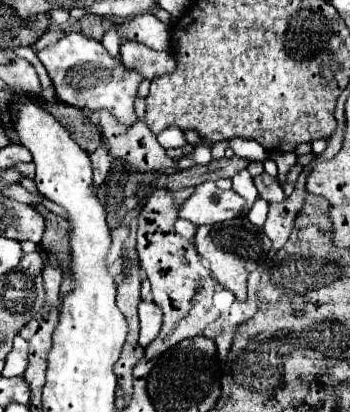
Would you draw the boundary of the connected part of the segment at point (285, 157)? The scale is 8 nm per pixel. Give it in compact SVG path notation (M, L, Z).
M289 152L289 154L271 154L271 160L275 160L275 164L279 168L277 180L281 182L281 186L287 184L287 176L289 176L289 170L293 168L293 164L295 164L295 158L297 158L295 152Z

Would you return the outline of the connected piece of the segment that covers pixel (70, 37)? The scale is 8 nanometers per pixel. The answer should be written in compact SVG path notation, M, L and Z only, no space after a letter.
M67 32L59 42L39 50L37 56L41 64L47 68L47 74L55 86L55 94L61 102L87 112L105 108L111 114L115 114L123 124L135 122L133 100L137 96L137 86L143 80L143 76L123 68L119 60L107 54L101 42L91 40L79 32Z

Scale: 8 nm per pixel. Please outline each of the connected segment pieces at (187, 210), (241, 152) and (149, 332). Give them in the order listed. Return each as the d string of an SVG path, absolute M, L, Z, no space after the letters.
M203 182L195 186L191 196L179 206L179 218L197 226L217 224L231 220L239 214L245 200L233 190L219 190L215 182Z
M233 138L231 140L231 148L239 158L251 160L251 162L265 162L269 156L265 152L265 148L255 142L255 140L243 140L243 138Z
M141 302L139 304L139 320L141 320L139 344L145 348L161 330L161 322L163 322L161 308L153 302Z

